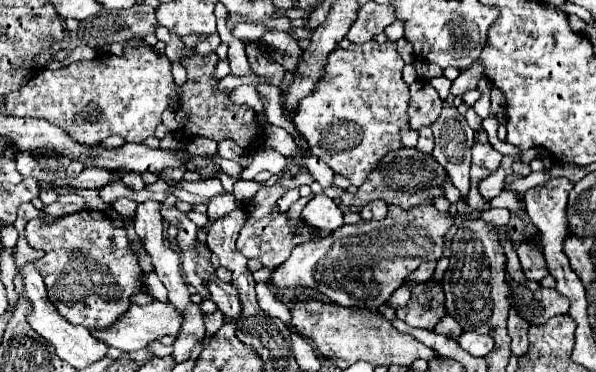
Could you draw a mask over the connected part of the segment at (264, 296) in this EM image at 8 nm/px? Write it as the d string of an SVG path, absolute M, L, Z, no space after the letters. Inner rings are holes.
M258 281L256 283L256 295L258 295L258 303L260 303L260 307L262 307L262 311L266 315L276 315L280 321L288 321L290 319L288 307L272 295L272 291L268 289L268 283Z

